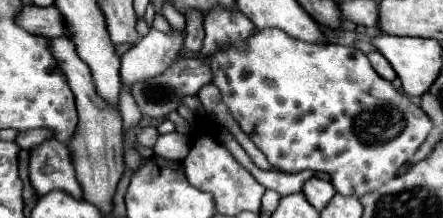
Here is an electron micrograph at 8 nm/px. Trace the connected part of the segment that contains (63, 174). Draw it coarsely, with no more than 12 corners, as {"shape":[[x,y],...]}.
{"shape":[[58,140],[32,148],[28,172],[38,196],[82,198],[70,150]]}

